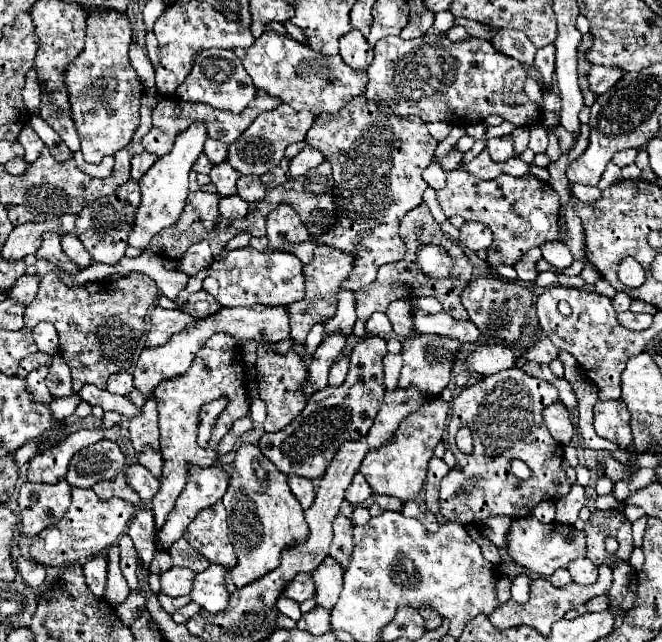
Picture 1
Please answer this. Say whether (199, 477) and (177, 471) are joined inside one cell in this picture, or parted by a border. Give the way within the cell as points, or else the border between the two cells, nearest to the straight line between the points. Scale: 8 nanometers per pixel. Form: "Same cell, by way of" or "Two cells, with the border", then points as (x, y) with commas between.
Two cells, with the border (163, 524), (166, 523), (167, 515), (174, 509), (178, 496), (186, 487), (189, 469), (191, 467), (209, 468), (217, 464)

